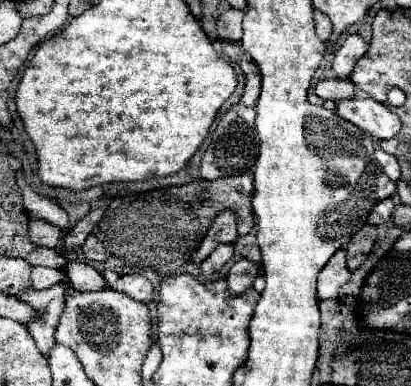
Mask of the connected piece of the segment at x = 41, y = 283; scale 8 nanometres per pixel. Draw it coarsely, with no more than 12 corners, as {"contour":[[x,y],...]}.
{"contour":[[32,266],[32,286],[50,288],[64,274],[54,268]]}

